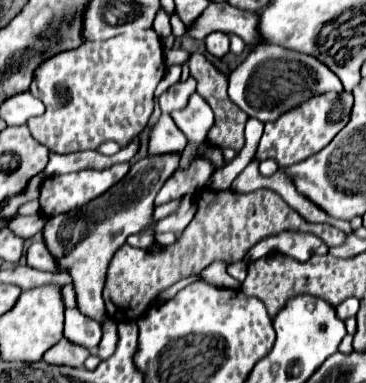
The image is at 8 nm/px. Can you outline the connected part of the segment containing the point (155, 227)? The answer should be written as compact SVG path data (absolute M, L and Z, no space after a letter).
M178 152L142 158L134 162L128 176L124 176L120 184L114 184L104 196L92 200L92 204L86 204L84 208L52 216L44 224L42 230L44 244L52 252L56 264L60 266L60 272L72 278L72 286L78 298L78 310L84 316L96 322L104 322L106 308L102 300L102 288L106 282L108 264L114 252L126 242L130 234L138 234L146 228L152 228L154 236L162 232L180 234L191 222L196 213L196 205L193 202L193 195L190 194L183 196L183 203L180 205L182 207L173 212L171 217L154 220L154 198L162 188L164 180L168 180L178 170L178 162L180 162Z

